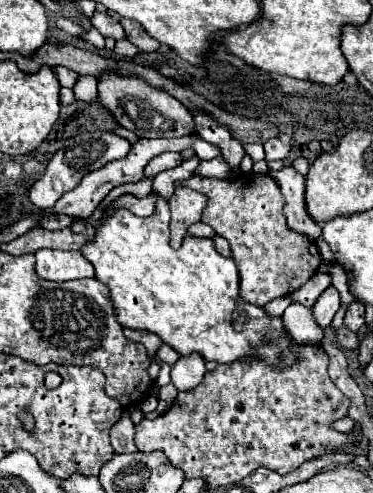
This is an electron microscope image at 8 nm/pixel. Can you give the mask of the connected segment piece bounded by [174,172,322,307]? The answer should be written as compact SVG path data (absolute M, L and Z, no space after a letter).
M251 172L249 179L243 175L235 178L235 181L192 175L190 179L176 181L174 185L176 187L190 187L190 189L200 191L208 197L208 203L206 203L206 209L204 209L200 221L208 223L216 231L216 235L228 239L230 249L232 249L232 259L236 261L236 265L240 269L240 297L244 301L264 307L268 301L272 301L276 297L284 297L288 293L294 293L316 273L316 267L322 263L318 247L312 241L308 241L304 235L286 227L286 219L282 215L284 197L280 193L280 187L276 185L276 181L269 174Z

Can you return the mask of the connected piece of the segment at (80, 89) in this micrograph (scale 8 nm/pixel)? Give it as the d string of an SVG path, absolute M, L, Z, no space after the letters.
M80 77L78 83L74 85L74 95L76 99L84 101L84 103L94 103L98 93L96 93L96 79L86 79L86 77Z

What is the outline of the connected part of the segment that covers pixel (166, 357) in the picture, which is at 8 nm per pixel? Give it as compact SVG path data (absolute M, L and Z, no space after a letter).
M160 345L158 351L156 351L156 357L158 357L158 361L162 361L162 363L166 363L170 367L180 359L180 355L172 347L168 347L168 345Z

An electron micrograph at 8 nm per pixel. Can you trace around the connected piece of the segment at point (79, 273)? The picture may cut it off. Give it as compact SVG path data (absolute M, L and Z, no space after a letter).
M40 249L36 253L36 273L50 281L70 281L94 277L94 267L80 251Z

